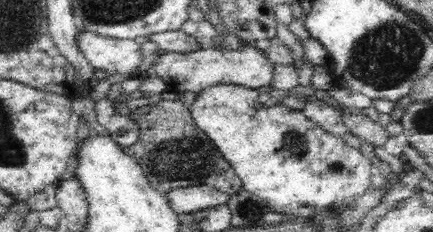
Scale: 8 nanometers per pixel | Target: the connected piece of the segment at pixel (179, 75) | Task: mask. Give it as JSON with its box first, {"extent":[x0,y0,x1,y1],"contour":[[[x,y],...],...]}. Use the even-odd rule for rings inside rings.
{"extent":[155,43,274,94],"contour":[[[241,43],[237,49],[225,50],[220,46],[199,49],[189,53],[158,53],[155,62],[155,75],[167,79],[176,89],[192,90],[198,94],[209,85],[232,83],[251,89],[265,87],[273,81],[274,63],[266,56],[266,52],[256,48],[254,43]]]}

